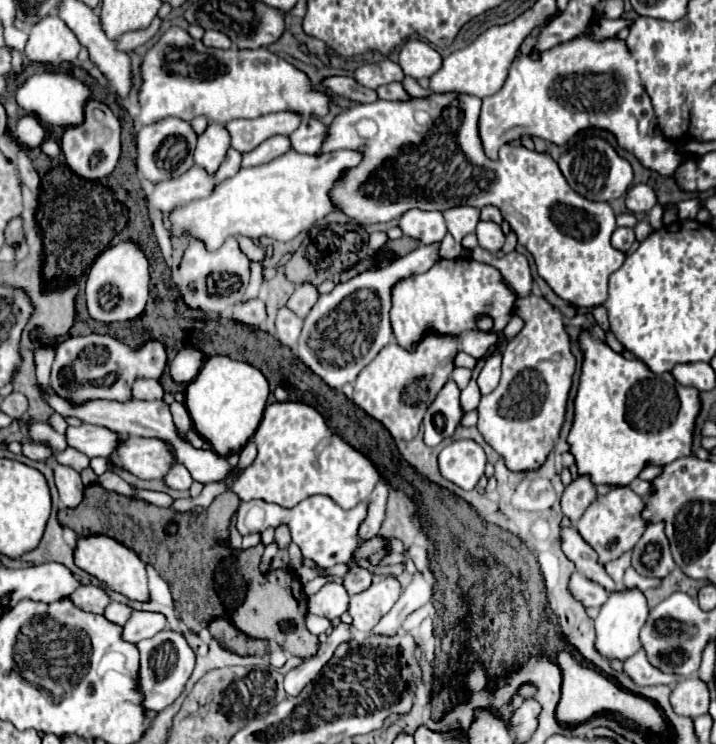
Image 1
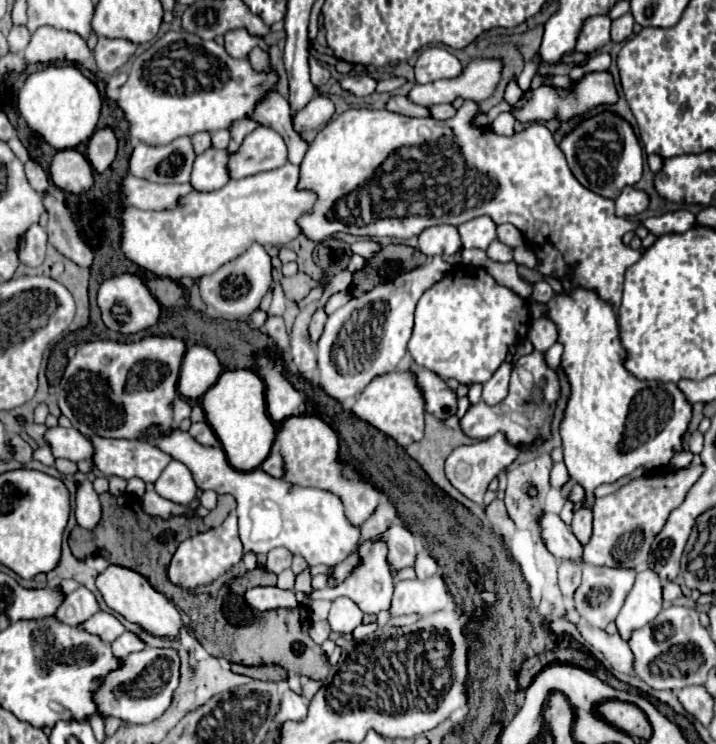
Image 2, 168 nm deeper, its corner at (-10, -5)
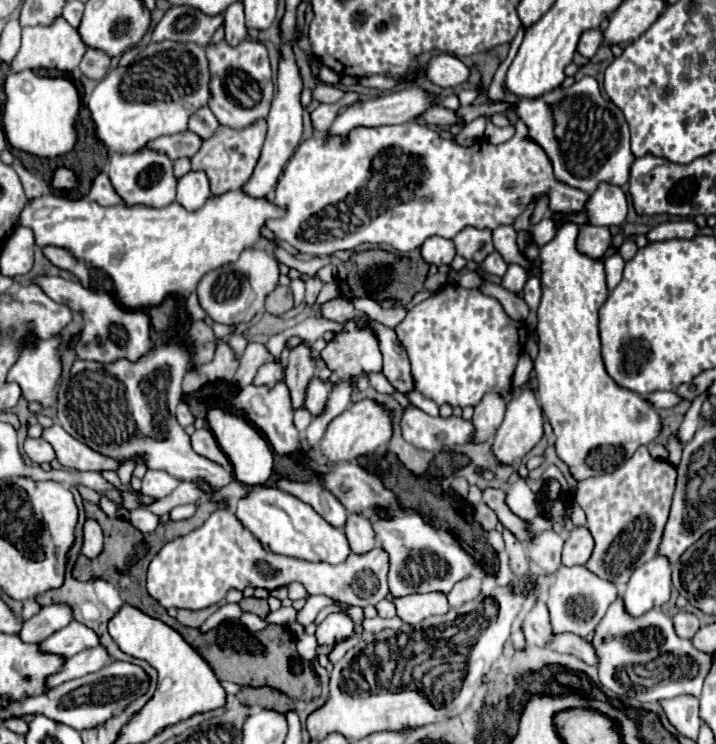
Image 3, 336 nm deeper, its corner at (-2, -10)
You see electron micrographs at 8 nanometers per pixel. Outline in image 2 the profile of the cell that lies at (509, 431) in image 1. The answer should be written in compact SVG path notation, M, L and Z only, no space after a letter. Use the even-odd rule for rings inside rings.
M534 350L532 354L522 356L514 362L508 396L502 402L498 402L496 406L488 406L484 402L474 404L466 412L466 416L460 420L460 424L462 424L462 430L476 440L486 440L486 438L494 436L496 432L502 432L512 446L522 448L522 450L536 450L546 440L552 438L550 422L552 422L558 400L560 400L558 372L546 364L544 352ZM530 422L542 422L542 428L530 430Z

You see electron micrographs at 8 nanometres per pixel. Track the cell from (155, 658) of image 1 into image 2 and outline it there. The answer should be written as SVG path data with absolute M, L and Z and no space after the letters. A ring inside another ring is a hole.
M148 648L130 654L124 658L124 666L116 672L110 672L106 680L100 684L96 692L96 702L98 702L98 712L102 718L118 718L126 720L130 724L148 724L156 718L160 718L172 704L174 700L174 690L180 684L180 656L178 650L174 648Z

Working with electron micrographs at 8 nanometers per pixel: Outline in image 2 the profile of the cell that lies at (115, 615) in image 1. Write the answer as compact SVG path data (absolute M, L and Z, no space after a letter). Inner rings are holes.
M110 612L94 614L90 620L82 622L82 628L92 632L92 634L98 634L106 642L114 642L124 632L122 622L114 614L110 614Z

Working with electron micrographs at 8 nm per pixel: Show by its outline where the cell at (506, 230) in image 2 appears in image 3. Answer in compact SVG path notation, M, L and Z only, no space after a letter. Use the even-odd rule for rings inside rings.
M500 225L494 229L494 247L508 264L518 264L528 269L532 275L540 277L540 259L533 262L525 260L516 243L516 229L512 225Z

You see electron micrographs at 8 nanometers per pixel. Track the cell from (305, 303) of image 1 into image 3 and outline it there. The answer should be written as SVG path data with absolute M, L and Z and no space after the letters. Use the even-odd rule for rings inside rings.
M300 345L288 355L288 373L286 385L292 399L292 409L304 407L304 391L308 389L310 379L314 377L314 361L310 357L310 349Z

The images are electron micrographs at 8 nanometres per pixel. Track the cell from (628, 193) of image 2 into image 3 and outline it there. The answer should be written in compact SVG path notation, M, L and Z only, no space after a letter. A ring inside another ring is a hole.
M598 183L596 191L586 201L586 213L594 225L622 225L626 219L628 201L620 187L610 183Z

